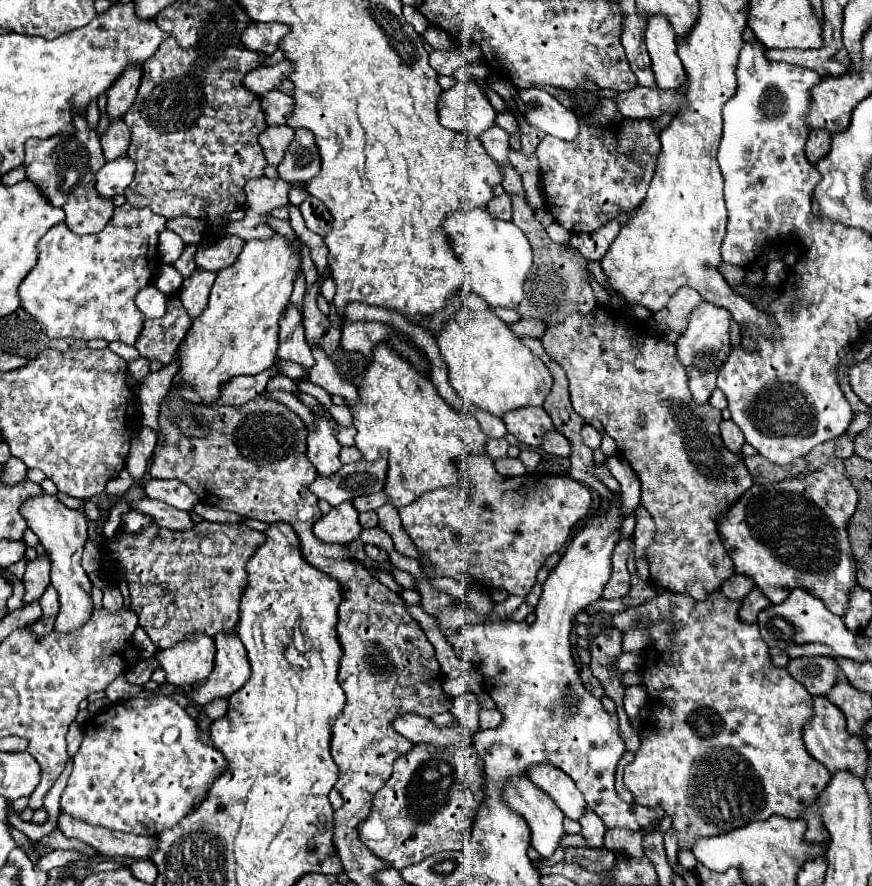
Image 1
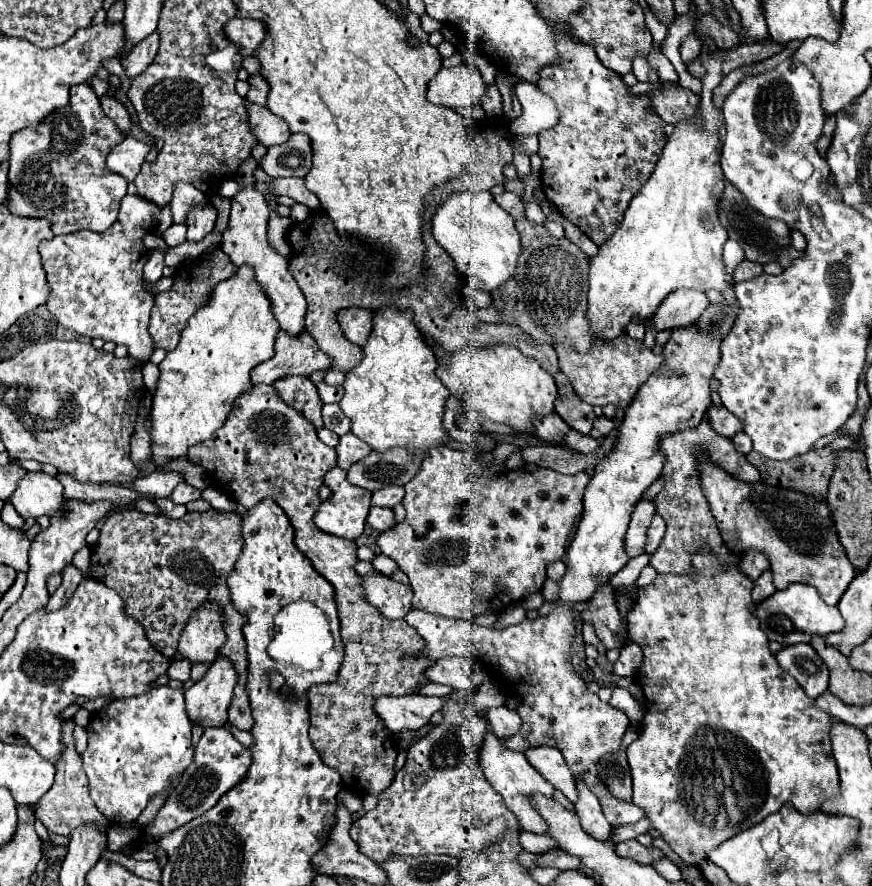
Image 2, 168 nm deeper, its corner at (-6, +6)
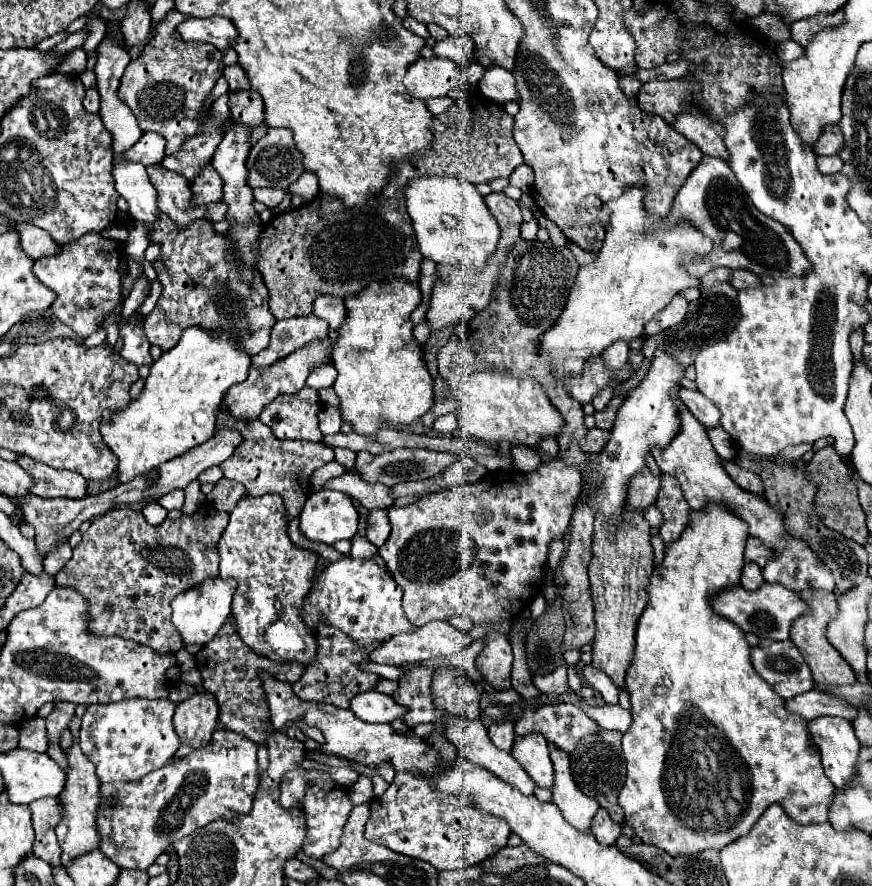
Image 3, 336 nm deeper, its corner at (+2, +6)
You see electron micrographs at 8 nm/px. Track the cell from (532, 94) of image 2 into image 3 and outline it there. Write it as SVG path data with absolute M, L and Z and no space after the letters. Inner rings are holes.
M488 68L484 78L478 82L480 92L498 104L506 104L506 102L518 102L520 94L516 88L516 80L512 76L510 70L504 68Z

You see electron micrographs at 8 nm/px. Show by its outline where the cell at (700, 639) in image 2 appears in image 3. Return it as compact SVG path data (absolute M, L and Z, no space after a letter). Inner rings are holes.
M708 504L704 510L692 512L690 518L692 518L692 522L684 530L680 540L676 540L676 544L672 542L666 546L664 562L652 570L650 584L646 588L648 604L636 626L636 652L634 652L634 660L626 674L626 690L630 692L634 722L622 737L622 751L628 774L626 774L624 788L620 790L620 796L618 796L618 802L626 814L624 822L636 830L636 836L640 836L644 844L652 844L652 846L666 850L670 856L696 854L696 852L708 850L708 848L716 848L716 850L724 848L726 844L734 842L736 838L748 834L750 828L762 816L762 812L774 802L778 802L784 808L784 812L800 824L824 822L830 812L832 794L836 792L834 784L828 780L828 776L824 776L820 752L814 746L810 732L808 732L808 720L804 720L802 716L796 716L794 712L788 712L784 708L786 700L780 698L780 694L772 692L772 688L768 688L768 684L764 684L764 680L752 668L752 662L750 662L752 646L746 642L746 634L740 628L736 628L736 624L732 624L732 620L728 620L712 610L712 598L720 590L726 590L728 586L730 588L738 586L738 582L740 582L742 568L744 568L744 544L748 538L748 524L744 524L744 520L740 520L738 516L734 516L724 506L718 506L718 504Z

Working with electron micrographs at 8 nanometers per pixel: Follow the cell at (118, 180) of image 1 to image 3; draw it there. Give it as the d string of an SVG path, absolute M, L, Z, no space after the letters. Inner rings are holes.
M144 132L144 136L126 152L114 156L114 164L140 162L144 166L164 160L164 138L156 132Z

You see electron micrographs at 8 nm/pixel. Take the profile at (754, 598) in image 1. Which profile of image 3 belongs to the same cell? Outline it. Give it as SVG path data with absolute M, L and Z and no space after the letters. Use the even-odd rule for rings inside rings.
M746 564L744 570L742 570L742 580L740 580L740 586L744 590L756 590L764 584L764 578L762 578L762 570L756 566L756 564Z

